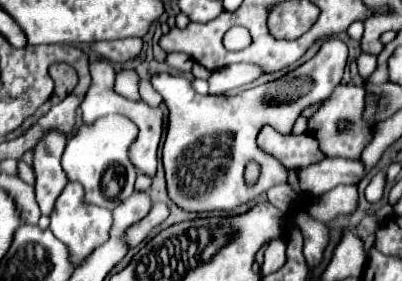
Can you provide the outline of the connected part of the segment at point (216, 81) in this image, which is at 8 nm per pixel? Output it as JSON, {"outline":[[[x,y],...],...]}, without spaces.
{"outline":[[[229,65],[225,69],[213,71],[211,77],[207,79],[209,83],[209,95],[227,95],[239,87],[245,87],[249,83],[253,83],[263,71],[255,65]]]}

